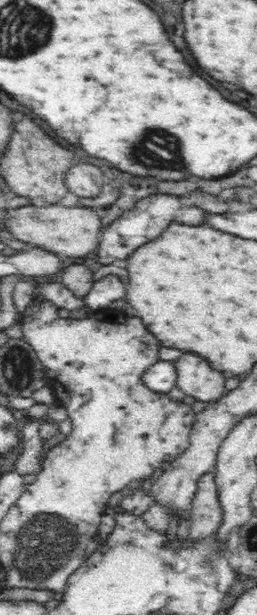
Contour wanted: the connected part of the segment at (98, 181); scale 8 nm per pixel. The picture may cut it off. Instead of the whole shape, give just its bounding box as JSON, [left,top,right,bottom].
[65,163,107,198]

